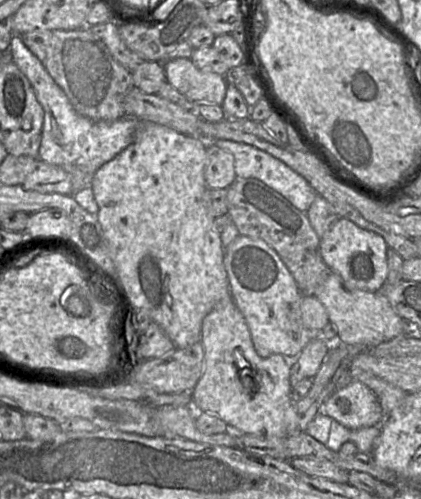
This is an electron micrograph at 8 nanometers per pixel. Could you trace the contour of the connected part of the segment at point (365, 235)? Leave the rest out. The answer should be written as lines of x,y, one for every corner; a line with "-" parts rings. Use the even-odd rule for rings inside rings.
339,218
320,238
320,254
331,272
338,274
347,287
378,292
387,281
388,246
380,235

